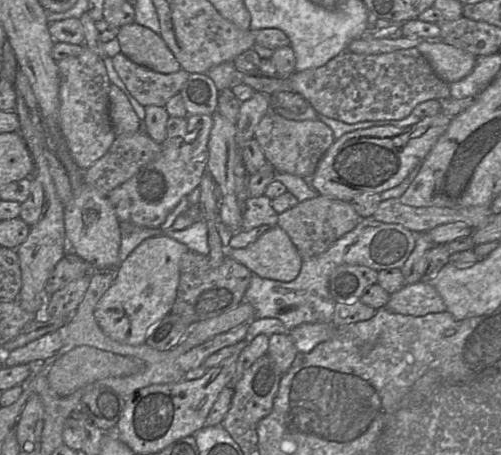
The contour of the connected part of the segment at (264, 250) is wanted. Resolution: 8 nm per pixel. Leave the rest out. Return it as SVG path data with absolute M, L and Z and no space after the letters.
M278 226L245 248L222 246L222 252L226 258L246 266L261 278L283 282L294 280L303 262L288 234Z

